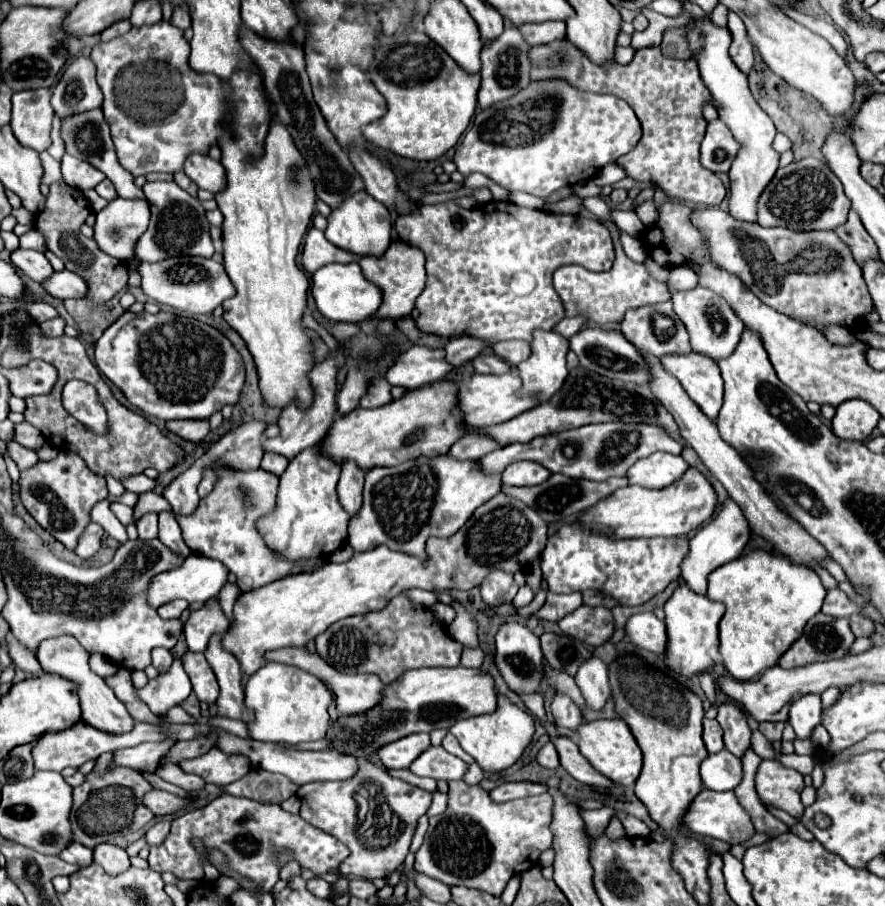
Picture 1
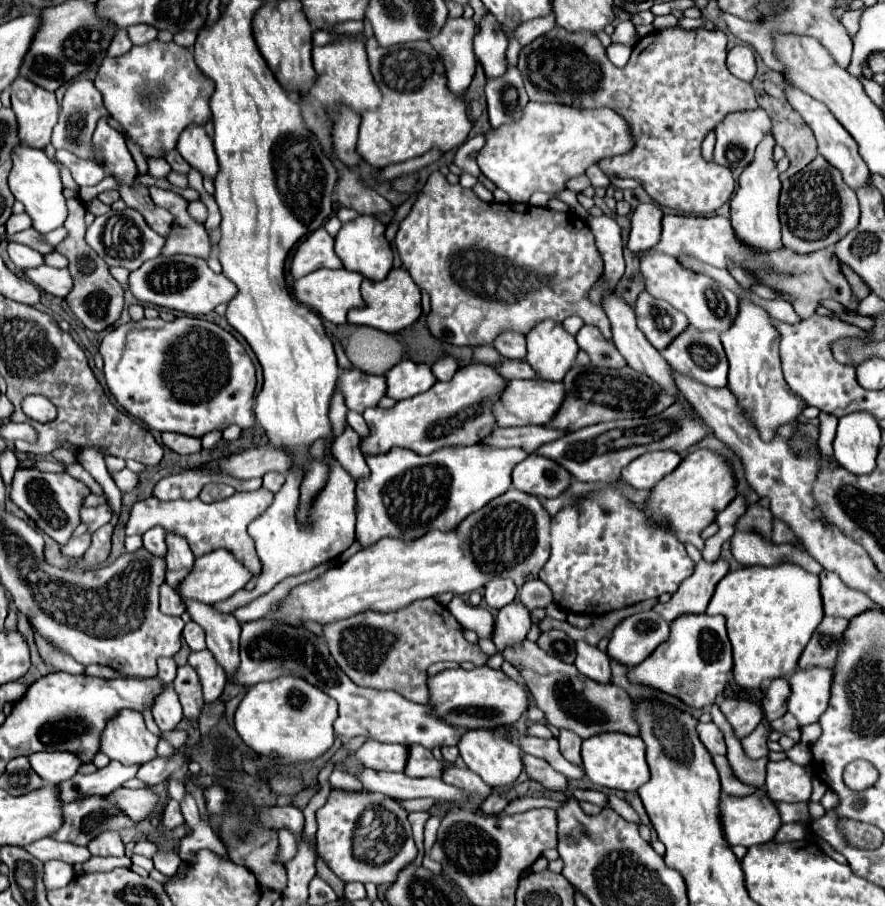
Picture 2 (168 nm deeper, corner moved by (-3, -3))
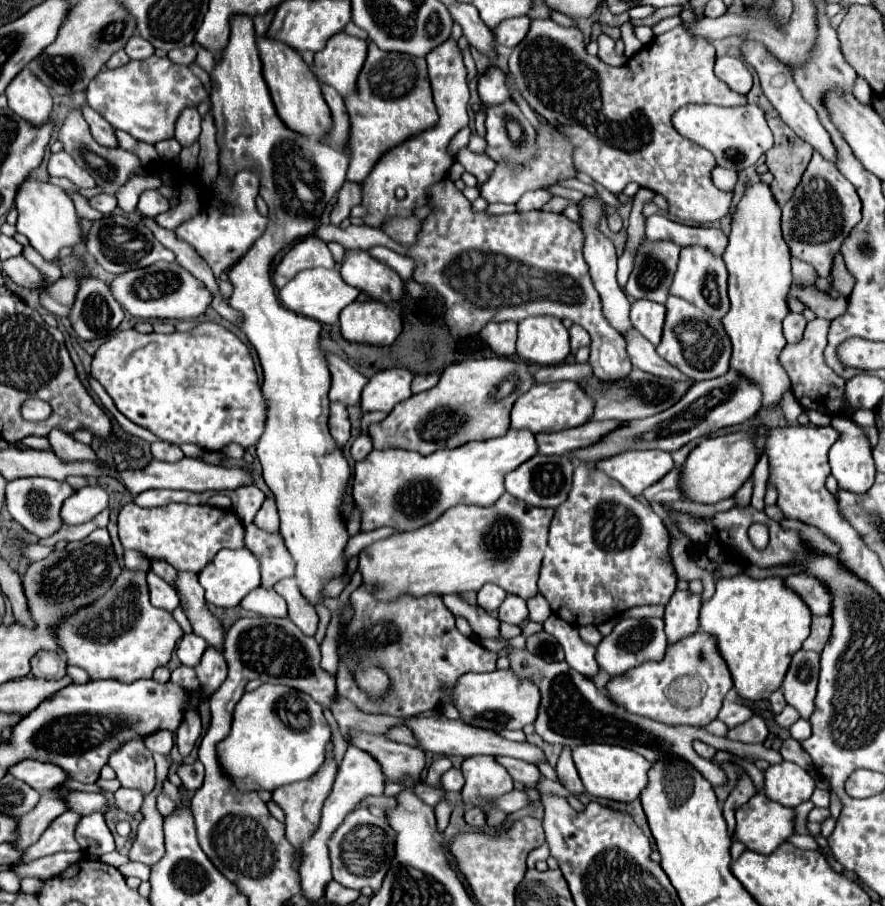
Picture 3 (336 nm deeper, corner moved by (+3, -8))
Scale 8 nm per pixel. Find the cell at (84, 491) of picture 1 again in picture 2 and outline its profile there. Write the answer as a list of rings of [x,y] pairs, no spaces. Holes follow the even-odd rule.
[[[19,468],[13,478],[13,488],[11,488],[11,500],[31,518],[35,524],[51,536],[59,544],[67,544],[69,538],[73,536],[73,530],[81,524],[79,512],[83,508],[85,496],[89,496],[91,490],[77,478],[59,472],[59,474],[47,474],[37,468],[33,470],[23,470]]]

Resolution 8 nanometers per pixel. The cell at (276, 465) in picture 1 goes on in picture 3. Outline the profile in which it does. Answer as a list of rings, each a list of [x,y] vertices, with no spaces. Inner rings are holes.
[[[265,499],[263,507],[259,509],[253,523],[267,533],[277,533],[279,531],[279,515],[277,515],[277,507],[275,507],[275,499]]]

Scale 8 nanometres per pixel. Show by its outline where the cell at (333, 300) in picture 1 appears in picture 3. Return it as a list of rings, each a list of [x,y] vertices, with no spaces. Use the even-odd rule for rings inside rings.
[[[307,269],[307,271],[301,271],[295,275],[295,279],[291,279],[281,291],[279,291],[279,299],[281,303],[299,313],[299,315],[305,315],[305,317],[311,317],[311,319],[317,319],[319,323],[327,323],[327,325],[333,325],[337,323],[339,319],[339,313],[343,307],[347,307],[349,303],[353,303],[359,295],[359,289],[347,285],[339,271],[337,269]]]

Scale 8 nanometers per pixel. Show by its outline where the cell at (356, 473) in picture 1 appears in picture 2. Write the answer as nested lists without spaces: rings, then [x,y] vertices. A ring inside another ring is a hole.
[[[347,426],[347,430],[333,442],[333,450],[331,450],[333,456],[339,460],[339,464],[353,476],[355,482],[369,476],[369,466],[359,450],[359,440],[361,436]]]

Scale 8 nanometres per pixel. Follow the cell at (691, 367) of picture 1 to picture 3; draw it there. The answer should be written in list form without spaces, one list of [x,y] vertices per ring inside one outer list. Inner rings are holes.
[[[675,295],[667,299],[665,307],[667,321],[663,325],[663,337],[657,345],[657,353],[693,381],[705,381],[727,373],[731,359],[731,341],[723,329],[723,323],[715,321],[715,317],[707,317],[707,313],[703,313],[699,307]]]

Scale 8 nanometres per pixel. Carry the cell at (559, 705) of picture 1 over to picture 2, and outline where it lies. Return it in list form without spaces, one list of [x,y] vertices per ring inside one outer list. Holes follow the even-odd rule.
[[[559,730],[557,740],[561,744],[561,752],[565,754],[565,758],[573,764],[581,764],[581,738],[575,732]]]

